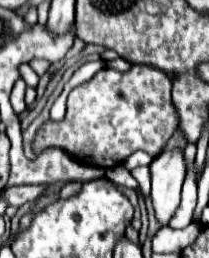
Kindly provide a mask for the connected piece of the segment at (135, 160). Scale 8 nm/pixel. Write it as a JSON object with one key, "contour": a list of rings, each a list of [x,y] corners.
{"contour":[[[134,152],[134,154],[130,156],[130,160],[124,162],[124,166],[126,166],[128,170],[134,170],[136,166],[148,166],[150,162],[152,162],[152,156],[148,156],[146,152]]]}

